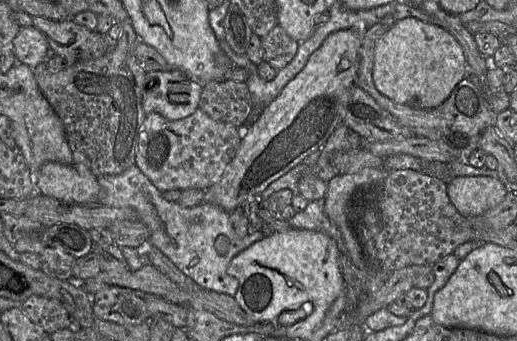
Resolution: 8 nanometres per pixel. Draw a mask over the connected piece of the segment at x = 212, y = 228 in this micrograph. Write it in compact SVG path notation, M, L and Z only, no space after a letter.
M135 165L119 175L96 178L102 188L100 203L114 208L135 209L139 220L148 228L149 241L179 270L207 290L235 296L239 282L227 273L227 268L237 254L263 239L266 234L261 230L253 230L243 239L237 238L235 227L226 210L207 202L194 207L170 202Z

